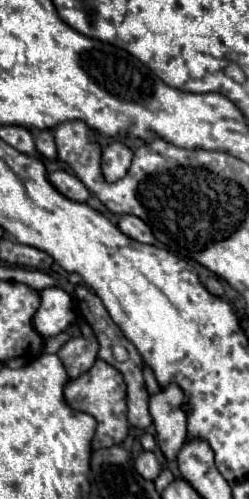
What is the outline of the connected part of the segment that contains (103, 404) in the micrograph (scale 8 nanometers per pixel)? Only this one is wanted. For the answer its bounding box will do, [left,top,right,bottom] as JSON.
[65,359,130,449]

